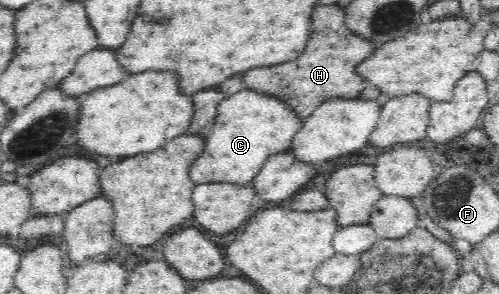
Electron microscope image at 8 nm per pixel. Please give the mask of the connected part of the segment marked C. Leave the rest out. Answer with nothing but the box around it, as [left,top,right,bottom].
[190,88,304,185]

